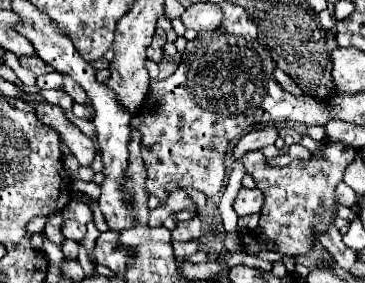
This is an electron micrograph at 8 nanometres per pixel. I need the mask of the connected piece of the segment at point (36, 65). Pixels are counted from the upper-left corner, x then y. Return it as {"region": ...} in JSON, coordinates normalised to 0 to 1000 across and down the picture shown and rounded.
{"region":[[[79,198],[79,205],[58,205],[58,233],[79,240],[96,269],[118,269],[129,254],[140,254],[140,233],[123,226],[107,198]]]}

